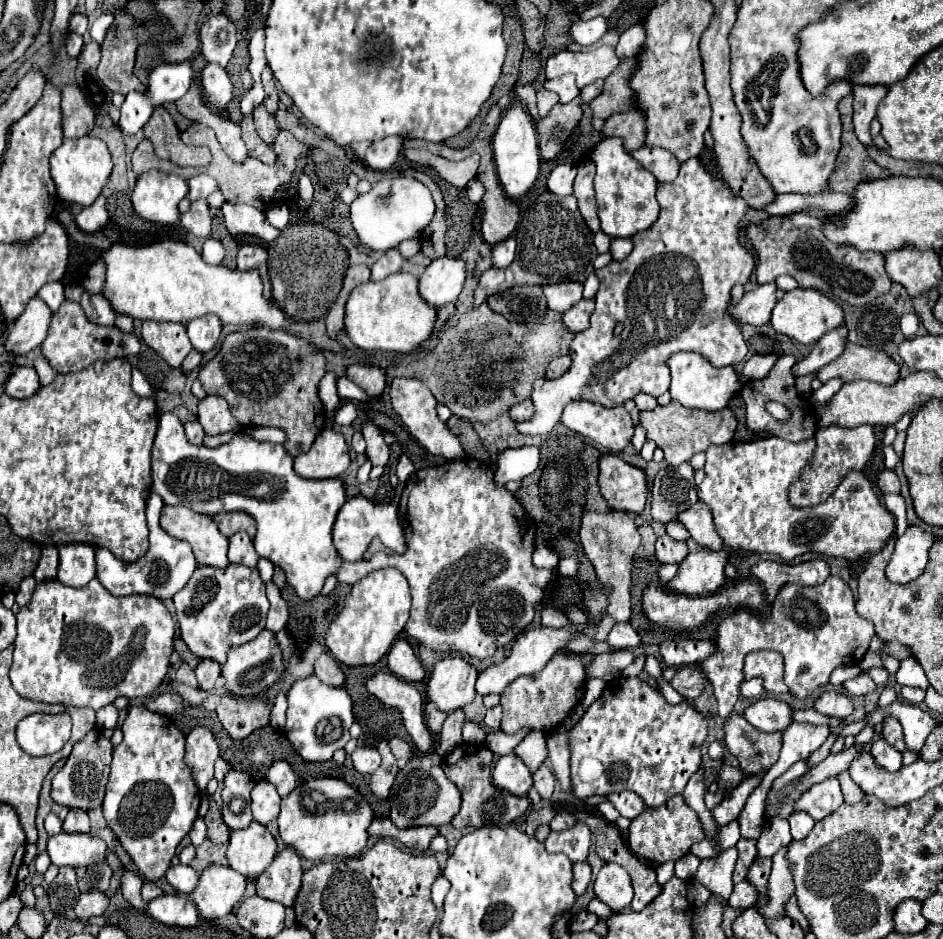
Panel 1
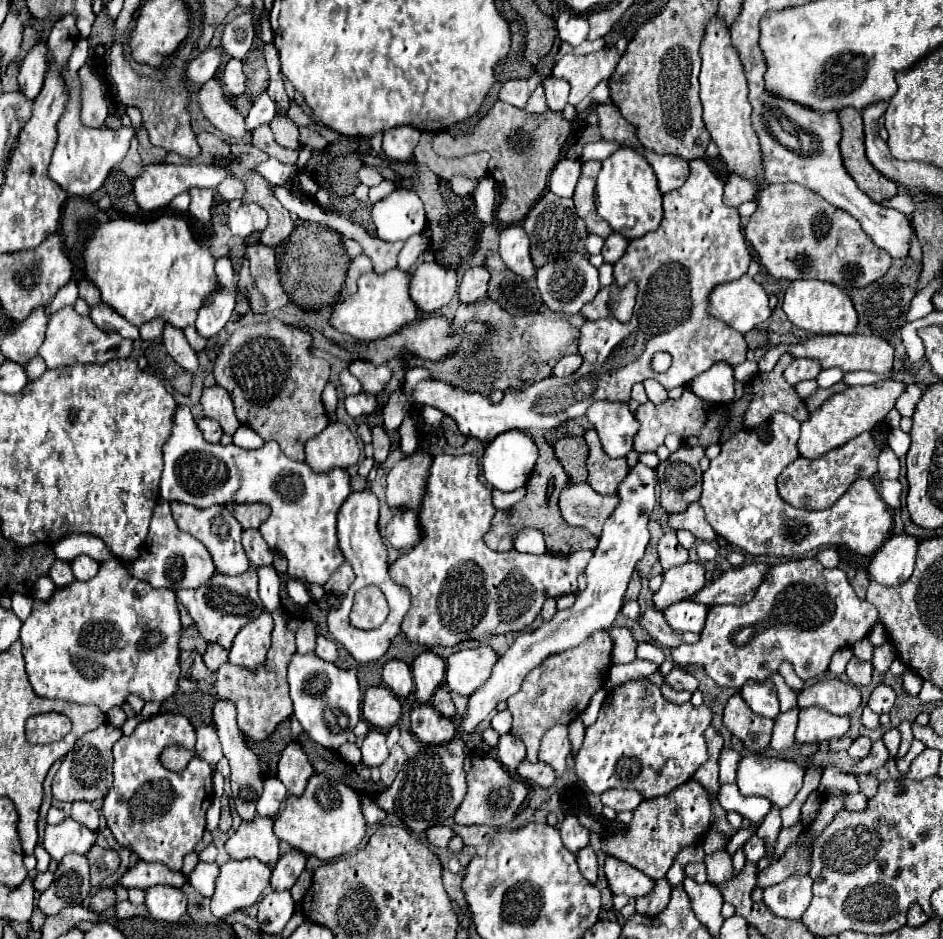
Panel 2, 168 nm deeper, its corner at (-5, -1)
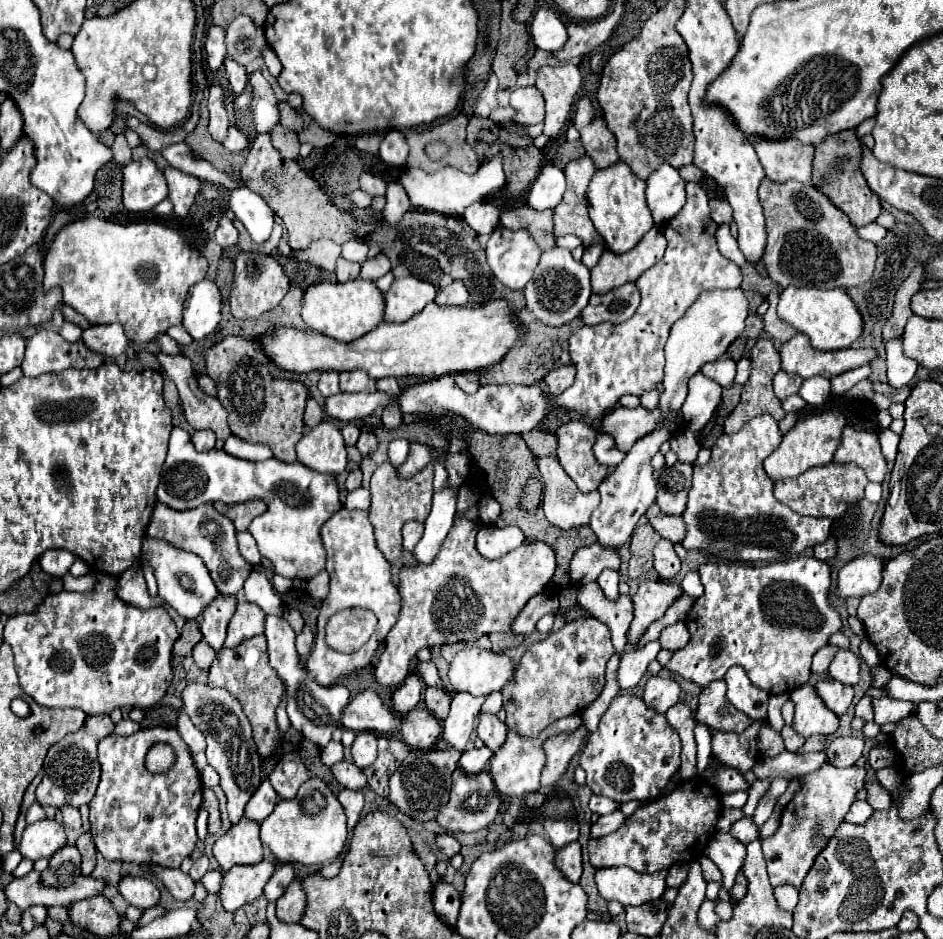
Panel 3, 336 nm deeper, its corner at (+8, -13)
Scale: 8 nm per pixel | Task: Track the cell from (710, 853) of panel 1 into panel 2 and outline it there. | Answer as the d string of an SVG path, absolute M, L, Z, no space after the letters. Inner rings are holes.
M745 755L737 765L737 779L735 779L739 793L743 797L767 797L773 805L779 809L787 807L795 795L799 793L803 785L803 771L797 761L789 761L783 757L771 757L771 755Z

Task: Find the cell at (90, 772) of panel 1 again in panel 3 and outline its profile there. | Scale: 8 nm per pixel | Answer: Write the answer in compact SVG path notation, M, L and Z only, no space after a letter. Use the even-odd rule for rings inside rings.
M98 715L98 717L86 717L84 725L76 733L68 733L62 741L52 745L44 759L44 777L36 789L36 799L42 807L62 807L72 805L80 807L84 803L90 803L90 799L96 793L98 779L100 779L100 763L96 759L96 745L100 739L104 739L108 733L114 731L114 723L110 715Z

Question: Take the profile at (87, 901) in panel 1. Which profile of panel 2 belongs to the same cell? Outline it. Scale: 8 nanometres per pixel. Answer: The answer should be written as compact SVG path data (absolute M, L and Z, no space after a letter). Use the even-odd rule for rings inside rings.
M99 889L93 897L91 897L91 903L89 903L89 909L95 911L95 913L103 913L107 911L109 907L115 905L115 891L113 889Z

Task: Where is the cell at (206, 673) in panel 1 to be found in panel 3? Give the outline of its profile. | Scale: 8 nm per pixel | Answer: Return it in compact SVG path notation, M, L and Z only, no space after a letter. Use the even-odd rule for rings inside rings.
M202 639L202 641L194 647L192 655L194 655L196 665L198 665L200 669L208 671L208 669L210 669L210 665L212 665L212 661L214 661L214 657L216 657L216 651L214 651L214 649L212 649L212 647Z

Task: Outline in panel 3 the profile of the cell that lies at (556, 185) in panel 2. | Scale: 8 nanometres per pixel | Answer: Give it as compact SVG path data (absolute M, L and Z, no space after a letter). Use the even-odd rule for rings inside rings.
M546 165L540 169L536 181L528 189L528 205L534 211L554 209L566 191L566 179L562 169L554 165Z

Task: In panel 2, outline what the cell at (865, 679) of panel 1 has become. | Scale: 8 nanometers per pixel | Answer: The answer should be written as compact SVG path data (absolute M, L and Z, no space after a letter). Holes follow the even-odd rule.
M853 657L847 665L847 677L853 685L857 687L863 687L863 685L869 685L871 683L871 675L873 675L873 665L871 663L865 663L865 661L859 661L857 657Z

